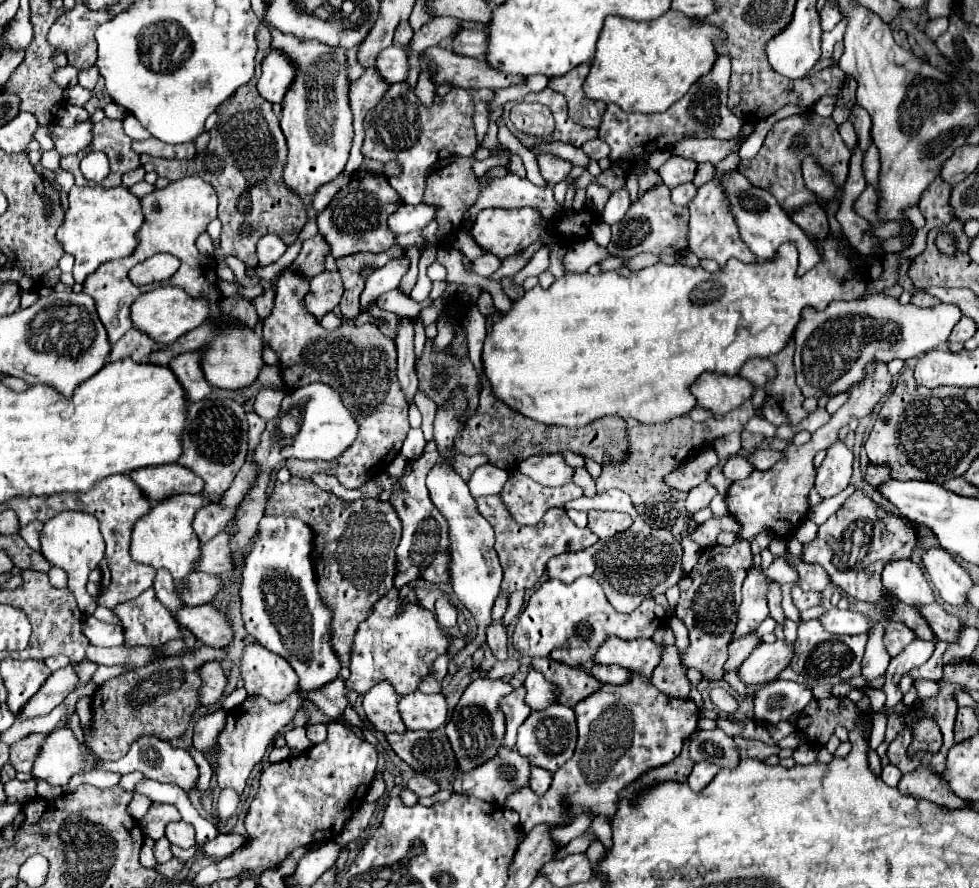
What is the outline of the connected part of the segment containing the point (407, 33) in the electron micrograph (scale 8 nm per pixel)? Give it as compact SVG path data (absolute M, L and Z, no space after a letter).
M402 20L400 24L398 24L398 28L396 28L396 34L394 34L394 42L396 44L408 44L408 40L412 38L412 26L408 24L408 20Z

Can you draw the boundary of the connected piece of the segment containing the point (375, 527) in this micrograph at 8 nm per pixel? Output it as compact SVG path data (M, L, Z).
M292 477L288 484L278 480L274 482L264 514L292 516L312 528L318 590L322 600L326 600L326 604L334 610L332 644L342 666L350 666L350 648L358 624L364 622L374 604L392 590L392 578L396 572L394 550L400 542L400 520L394 508L388 502L378 502L376 498L346 502L330 492L322 492L310 480Z

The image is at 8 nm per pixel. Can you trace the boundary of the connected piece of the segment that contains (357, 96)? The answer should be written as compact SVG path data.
M366 70L352 86L350 86L350 108L354 114L354 142L352 142L352 150L350 150L350 158L346 164L348 172L354 172L360 168L364 156L360 152L362 148L362 140L364 140L364 116L368 114L370 108L374 108L382 96L386 94L390 86L386 84L386 80L382 80L382 76L378 74L378 70Z

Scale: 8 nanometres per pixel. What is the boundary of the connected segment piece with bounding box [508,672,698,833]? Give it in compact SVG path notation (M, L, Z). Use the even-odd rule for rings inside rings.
M632 672L632 678L626 684L604 684L598 692L578 702L574 712L578 720L578 744L574 756L554 774L550 790L546 794L536 794L530 788L522 788L508 800L508 806L518 812L520 826L526 833L539 823L570 824L578 814L590 814L590 818L604 816L608 822L612 822L618 812L620 790L638 780L648 770L670 764L680 754L684 738L696 730L698 722L698 708L692 700L670 698L662 694L640 672Z

